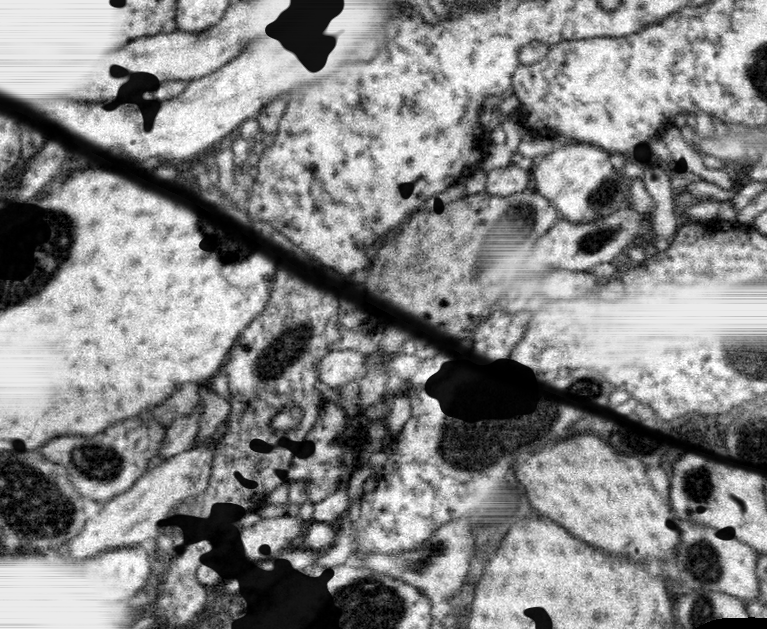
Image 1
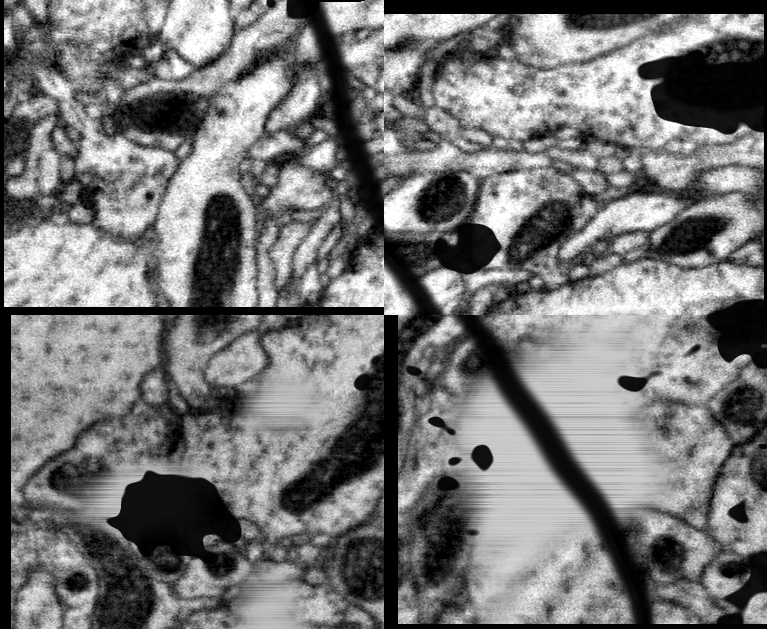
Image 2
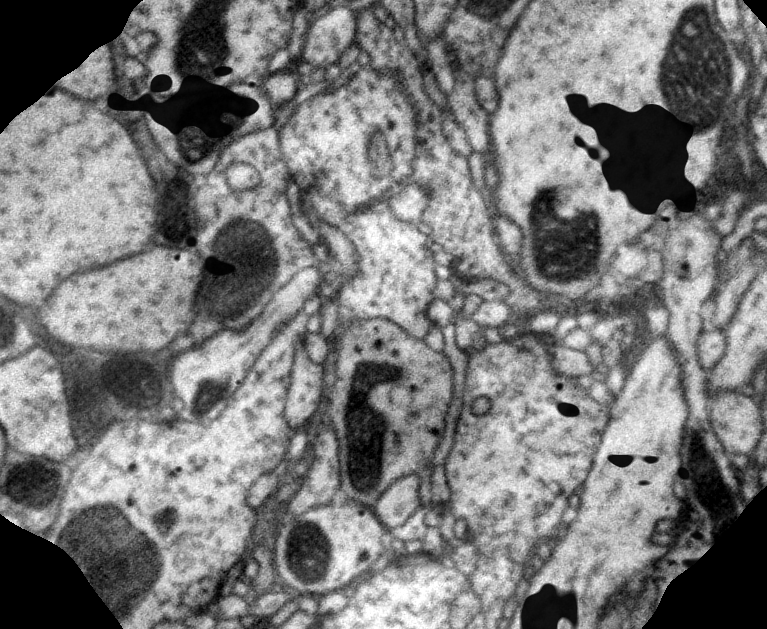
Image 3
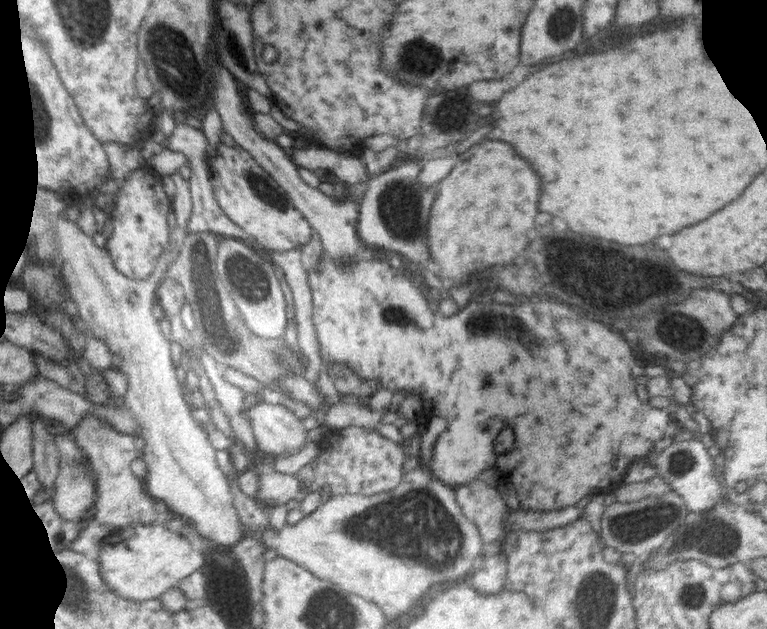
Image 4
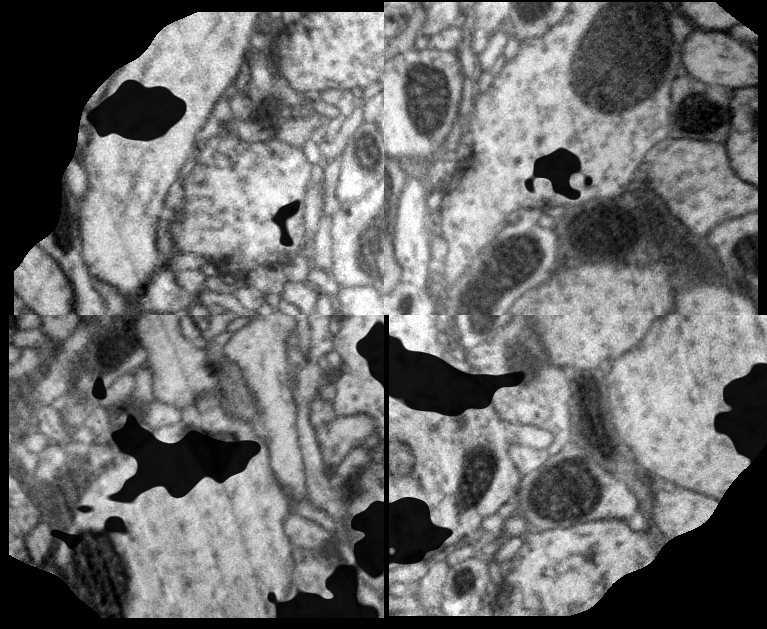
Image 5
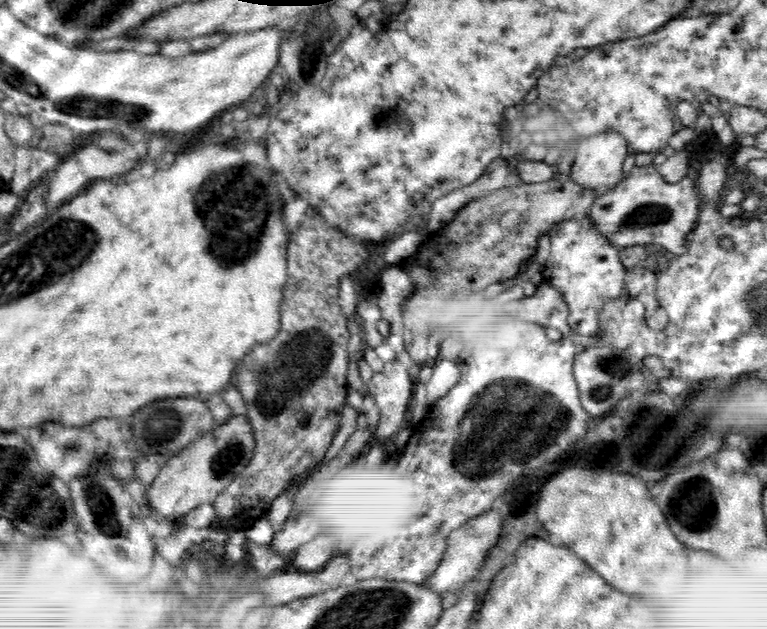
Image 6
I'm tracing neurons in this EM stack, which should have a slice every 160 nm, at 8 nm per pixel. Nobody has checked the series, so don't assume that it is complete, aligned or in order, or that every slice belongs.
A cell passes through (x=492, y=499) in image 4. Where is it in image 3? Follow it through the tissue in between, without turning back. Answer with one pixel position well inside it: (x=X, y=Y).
(x=409, y=204)

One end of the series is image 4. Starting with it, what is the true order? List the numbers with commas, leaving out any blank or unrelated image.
4, 2, 5, 3, 1, 6

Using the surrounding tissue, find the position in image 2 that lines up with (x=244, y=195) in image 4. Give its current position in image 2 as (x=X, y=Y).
(x=508, y=218)

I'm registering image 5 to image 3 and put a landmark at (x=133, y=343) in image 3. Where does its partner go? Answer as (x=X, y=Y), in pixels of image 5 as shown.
(x=618, y=262)

